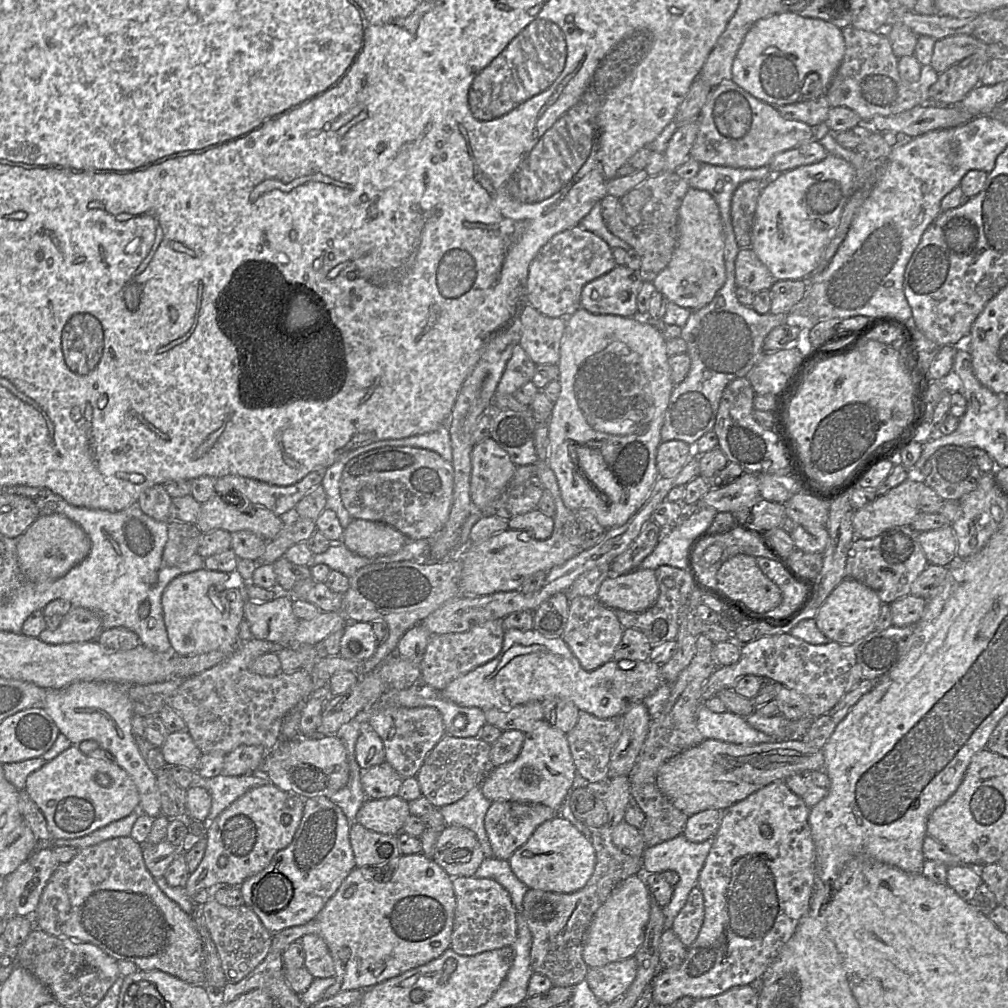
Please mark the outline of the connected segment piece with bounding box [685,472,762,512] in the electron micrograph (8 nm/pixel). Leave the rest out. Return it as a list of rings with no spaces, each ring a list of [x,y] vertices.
[[[744,472],[732,483],[719,489],[711,489],[696,502],[695,506],[685,506],[685,508],[712,507],[716,509],[717,512],[733,512],[738,509],[745,508],[746,506],[751,506],[760,499],[762,498],[758,487],[758,476],[754,473]]]

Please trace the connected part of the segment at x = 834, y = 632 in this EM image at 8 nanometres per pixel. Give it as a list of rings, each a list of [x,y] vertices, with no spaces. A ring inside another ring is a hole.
[[[844,578],[820,606],[814,619],[819,630],[831,641],[852,645],[875,630],[881,605],[872,589],[853,578]]]

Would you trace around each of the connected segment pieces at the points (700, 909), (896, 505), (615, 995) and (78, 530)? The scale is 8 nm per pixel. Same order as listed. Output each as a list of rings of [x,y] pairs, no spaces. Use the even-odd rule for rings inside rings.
[[[699,887],[691,890],[687,902],[674,919],[672,930],[688,948],[699,935],[704,922],[704,897]]]
[[[905,479],[874,501],[855,509],[852,517],[854,538],[870,539],[897,526],[909,526],[918,514],[923,481]]]
[[[634,957],[589,968],[585,980],[602,1004],[610,1004],[622,996],[633,983],[637,973]]]
[[[54,513],[39,516],[17,539],[17,556],[21,572],[31,581],[55,581],[80,564],[91,550],[84,530],[67,516]]]

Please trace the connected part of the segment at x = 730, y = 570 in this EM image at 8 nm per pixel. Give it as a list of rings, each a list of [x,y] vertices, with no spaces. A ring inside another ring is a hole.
[[[737,554],[726,560],[716,574],[718,589],[741,600],[751,611],[763,613],[782,601],[780,588],[759,568],[756,557]]]

